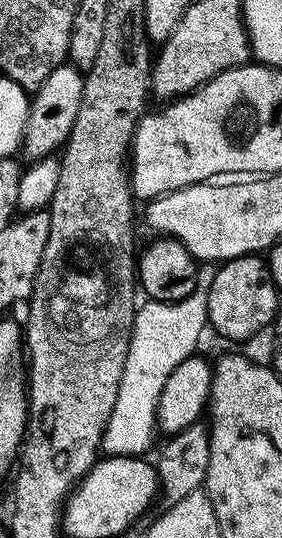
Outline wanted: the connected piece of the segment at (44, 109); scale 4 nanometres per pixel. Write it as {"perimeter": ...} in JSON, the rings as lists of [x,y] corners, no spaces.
{"perimeter":[[[65,63],[50,71],[44,82],[36,86],[28,102],[28,118],[24,124],[22,142],[22,153],[28,156],[29,162],[53,156],[68,140],[74,119],[78,119],[78,107],[82,107],[84,78],[85,74],[75,65]]]}

